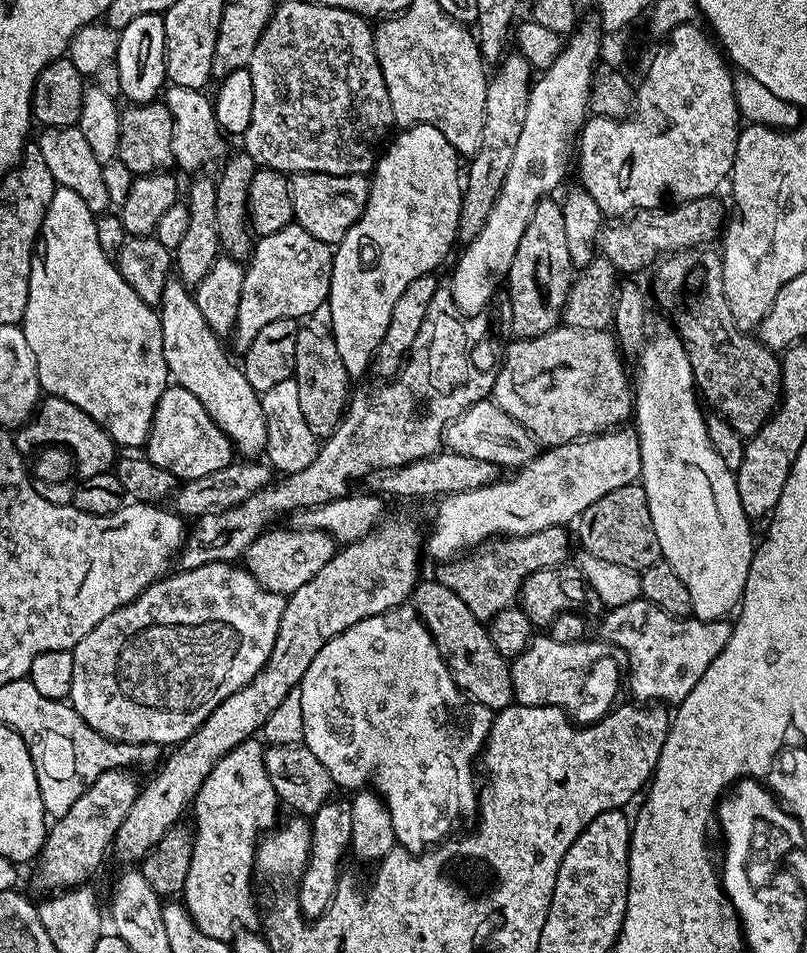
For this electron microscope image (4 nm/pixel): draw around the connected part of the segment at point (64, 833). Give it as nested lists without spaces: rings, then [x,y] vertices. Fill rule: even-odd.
[[[115,768],[102,774],[89,784],[88,789],[66,810],[66,814],[55,817],[48,829],[48,837],[35,865],[36,873],[32,876],[32,884],[40,894],[55,894],[61,890],[78,888],[89,883],[88,879],[100,868],[104,855],[113,847],[118,826],[134,806],[134,798],[141,790],[136,784],[131,771]]]

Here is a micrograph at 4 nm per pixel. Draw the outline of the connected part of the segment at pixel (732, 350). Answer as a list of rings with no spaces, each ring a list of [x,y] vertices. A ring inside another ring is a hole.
[[[701,246],[669,255],[663,261],[665,264],[659,265],[656,292],[669,318],[676,320],[680,316],[678,335],[686,346],[696,386],[703,399],[716,407],[713,409],[734,426],[739,436],[751,438],[780,403],[780,383],[784,378],[780,372],[782,360],[759,339],[741,332],[734,322],[730,302],[726,302],[726,286],[722,286],[721,253],[714,249]]]

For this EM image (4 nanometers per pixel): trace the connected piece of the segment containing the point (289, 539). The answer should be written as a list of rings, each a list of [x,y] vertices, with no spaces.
[[[279,528],[264,531],[244,551],[242,564],[266,590],[290,594],[298,590],[298,586],[306,586],[306,582],[310,582],[310,578],[314,578],[314,574],[318,574],[326,562],[330,562],[330,558],[338,551],[338,544],[328,533],[317,528]]]

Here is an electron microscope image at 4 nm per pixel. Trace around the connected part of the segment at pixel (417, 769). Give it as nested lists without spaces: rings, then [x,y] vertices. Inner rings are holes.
[[[405,602],[399,608],[392,608],[377,616],[366,618],[354,626],[350,626],[342,634],[330,638],[318,654],[314,654],[314,662],[306,670],[299,689],[300,701],[302,702],[302,726],[304,727],[304,747],[330,770],[330,778],[333,785],[351,790],[360,790],[371,785],[382,797],[386,810],[390,810],[390,822],[394,822],[394,834],[399,847],[414,853],[421,853],[429,846],[435,846],[449,835],[448,832],[456,824],[459,816],[468,816],[478,808],[478,784],[472,781],[472,756],[479,757],[486,741],[488,731],[492,728],[493,709],[482,706],[477,700],[470,699],[464,691],[454,682],[452,672],[448,664],[440,657],[440,651],[436,640],[430,634],[430,630],[424,624],[424,619],[416,611],[411,603]]]

